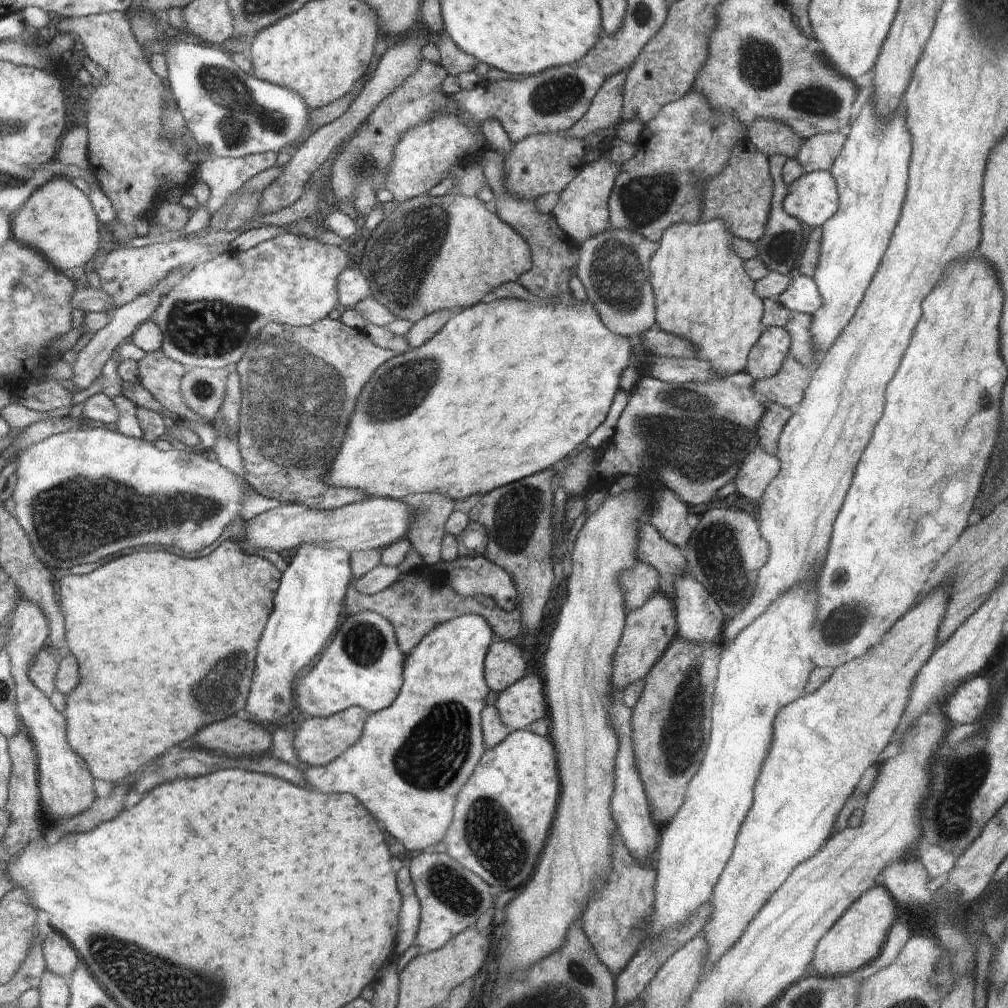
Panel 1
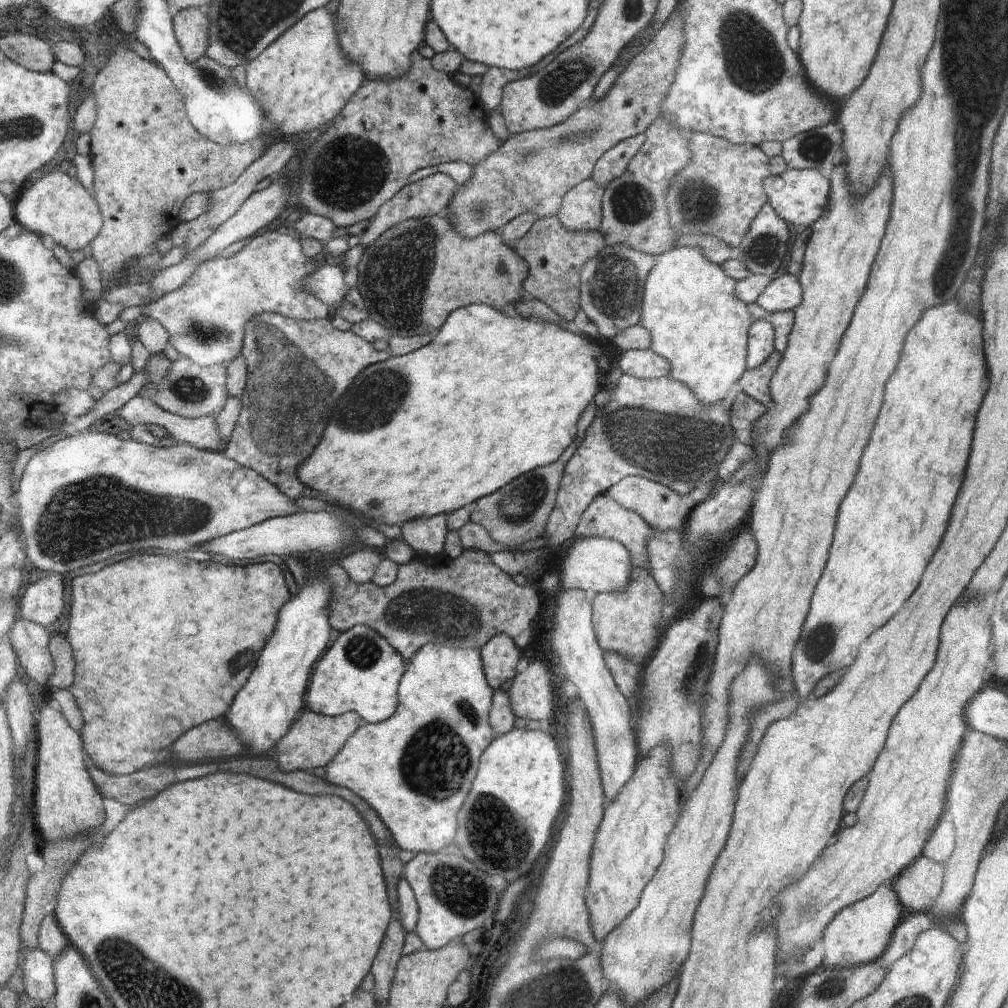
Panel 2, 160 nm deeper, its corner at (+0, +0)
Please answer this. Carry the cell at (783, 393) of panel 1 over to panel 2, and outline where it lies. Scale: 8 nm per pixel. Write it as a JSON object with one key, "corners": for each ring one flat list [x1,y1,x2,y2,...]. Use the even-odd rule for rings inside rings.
{"corners":[[774,350,765,364,753,369,748,368,738,382,737,390,744,391,762,406,773,407,773,402,769,395,769,382,781,358,782,355,777,350]]}

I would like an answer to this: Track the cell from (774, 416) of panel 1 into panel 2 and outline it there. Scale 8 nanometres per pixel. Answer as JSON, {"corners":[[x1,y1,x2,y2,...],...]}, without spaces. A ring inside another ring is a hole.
{"corners":[[737,390,729,407,729,419,735,440,753,446,753,426,767,408,742,390]]}

